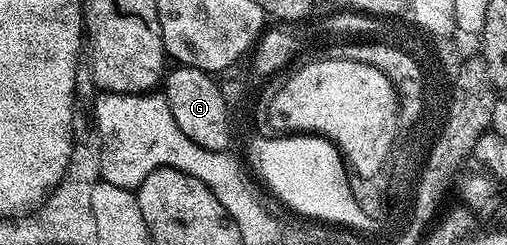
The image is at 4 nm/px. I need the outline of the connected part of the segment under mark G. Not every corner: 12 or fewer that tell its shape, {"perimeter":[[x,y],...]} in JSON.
{"perimeter":[[176,65],[162,94],[178,129],[202,149],[234,138],[220,83]]}

